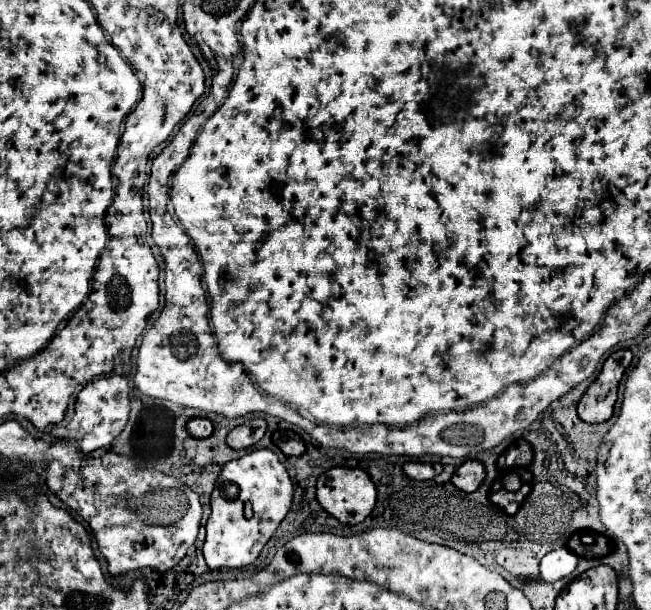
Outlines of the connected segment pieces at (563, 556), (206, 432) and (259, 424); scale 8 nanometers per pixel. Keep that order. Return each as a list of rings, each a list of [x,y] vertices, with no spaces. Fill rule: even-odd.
[[[561,547],[551,553],[547,553],[541,559],[541,579],[543,581],[559,581],[567,575],[571,575],[577,567],[577,555],[569,549]]]
[[[197,417],[197,419],[191,419],[187,423],[187,431],[191,437],[197,437],[197,439],[203,439],[203,437],[209,437],[213,433],[213,423],[209,419],[203,419],[203,417]]]
[[[251,419],[249,423],[235,427],[227,435],[227,445],[231,449],[247,449],[247,447],[255,445],[265,435],[265,429],[267,429],[265,419]]]

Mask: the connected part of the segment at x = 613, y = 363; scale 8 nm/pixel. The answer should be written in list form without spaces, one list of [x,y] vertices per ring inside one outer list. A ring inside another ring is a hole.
[[[621,349],[621,351],[615,351],[613,355],[609,355],[601,373],[589,385],[589,389],[585,391],[585,395],[581,397],[581,401],[577,405],[579,417],[583,421],[603,423],[603,421],[611,419],[613,407],[617,401],[619,381],[623,377],[625,369],[631,365],[631,359],[633,359],[633,353],[629,349]]]

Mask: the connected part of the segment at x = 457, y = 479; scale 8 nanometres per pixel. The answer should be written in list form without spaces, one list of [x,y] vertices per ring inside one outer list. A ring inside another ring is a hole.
[[[465,461],[461,467],[457,467],[455,475],[453,475],[453,485],[473,493],[479,489],[479,485],[485,479],[485,467],[481,461]]]

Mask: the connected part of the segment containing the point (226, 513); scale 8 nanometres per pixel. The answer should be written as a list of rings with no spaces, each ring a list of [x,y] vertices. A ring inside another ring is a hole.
[[[257,449],[229,461],[221,469],[211,493],[211,515],[203,545],[207,565],[211,569],[251,565],[289,513],[291,499],[293,481],[273,451]]]

